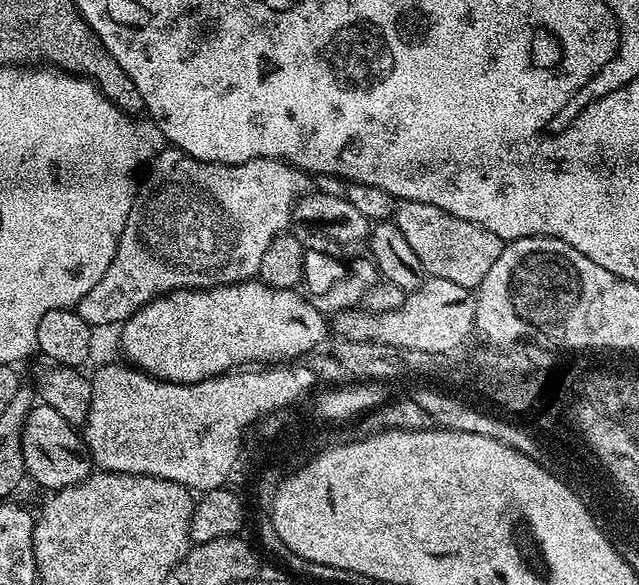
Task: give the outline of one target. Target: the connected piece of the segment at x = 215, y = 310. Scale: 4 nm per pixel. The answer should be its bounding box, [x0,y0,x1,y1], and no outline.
[120,280,331,384]

